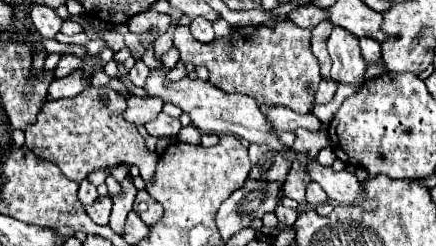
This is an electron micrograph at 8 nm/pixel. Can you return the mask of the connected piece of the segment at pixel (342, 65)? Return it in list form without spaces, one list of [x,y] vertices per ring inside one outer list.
[[[333,29],[327,41],[329,55],[333,59],[331,79],[339,83],[351,83],[355,87],[363,85],[365,73],[365,59],[359,53],[357,37],[351,37],[347,29]]]

